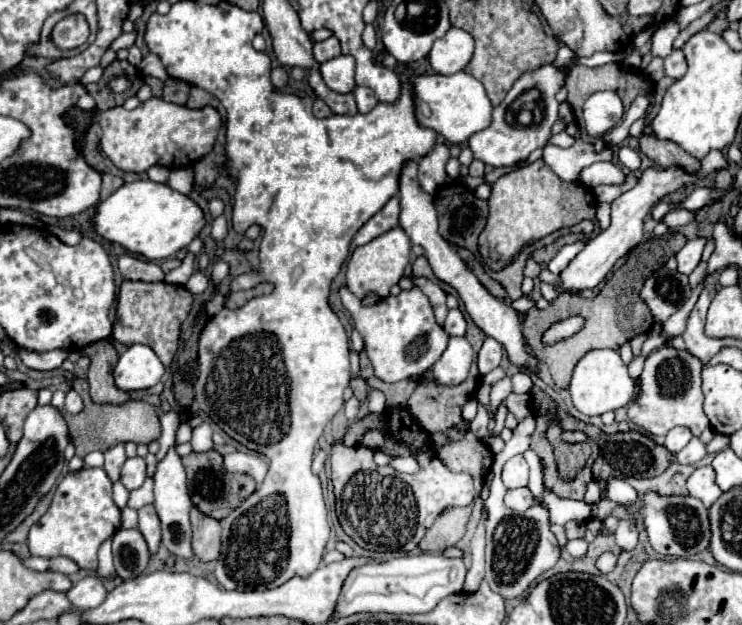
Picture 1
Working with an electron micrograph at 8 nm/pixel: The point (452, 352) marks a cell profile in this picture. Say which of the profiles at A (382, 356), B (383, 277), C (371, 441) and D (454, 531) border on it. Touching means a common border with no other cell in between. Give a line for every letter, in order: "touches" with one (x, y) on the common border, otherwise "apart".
A: touches (441, 353)
B: apart
C: apart
D: apart

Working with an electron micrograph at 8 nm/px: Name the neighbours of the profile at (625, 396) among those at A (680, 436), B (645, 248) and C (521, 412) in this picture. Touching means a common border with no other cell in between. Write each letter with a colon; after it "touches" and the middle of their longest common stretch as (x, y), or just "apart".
A: apart
B: touches (584, 354)
C: apart

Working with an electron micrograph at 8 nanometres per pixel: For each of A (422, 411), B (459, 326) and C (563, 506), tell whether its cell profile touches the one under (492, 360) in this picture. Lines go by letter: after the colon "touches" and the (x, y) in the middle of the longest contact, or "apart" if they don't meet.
A: touches (477, 367)
B: apart
C: apart

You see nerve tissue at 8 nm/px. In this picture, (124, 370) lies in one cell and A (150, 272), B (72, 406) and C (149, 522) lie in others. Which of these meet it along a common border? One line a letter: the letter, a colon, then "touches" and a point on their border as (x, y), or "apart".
A: apart
B: apart
C: apart

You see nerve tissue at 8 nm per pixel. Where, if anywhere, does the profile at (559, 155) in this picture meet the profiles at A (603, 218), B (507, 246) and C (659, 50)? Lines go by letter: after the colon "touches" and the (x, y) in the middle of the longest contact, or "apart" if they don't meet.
A: apart
B: touches (557, 174)
C: apart

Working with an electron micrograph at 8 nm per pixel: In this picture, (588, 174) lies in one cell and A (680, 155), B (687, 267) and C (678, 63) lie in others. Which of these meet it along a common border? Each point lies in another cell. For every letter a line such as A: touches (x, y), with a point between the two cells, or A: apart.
A: apart
B: apart
C: apart

